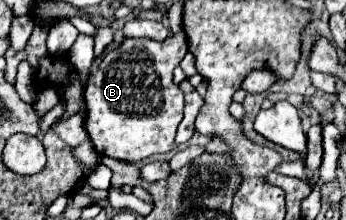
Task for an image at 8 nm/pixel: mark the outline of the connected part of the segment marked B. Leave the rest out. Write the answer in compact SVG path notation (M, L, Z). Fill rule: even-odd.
M178 32L164 42L128 38L116 50L94 58L84 88L84 126L100 156L136 164L152 154L170 152L174 148L176 128L182 120L184 94L172 82L172 72L186 52L186 36Z

